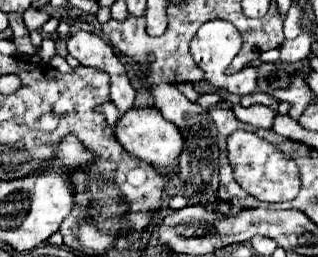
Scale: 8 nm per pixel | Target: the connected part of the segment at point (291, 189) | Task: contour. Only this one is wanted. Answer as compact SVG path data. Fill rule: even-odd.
M235 130L227 138L227 146L229 146L229 162L233 166L233 178L247 194L251 194L261 202L287 202L297 196L301 188L299 168L293 158L285 156L271 142L247 130Z

